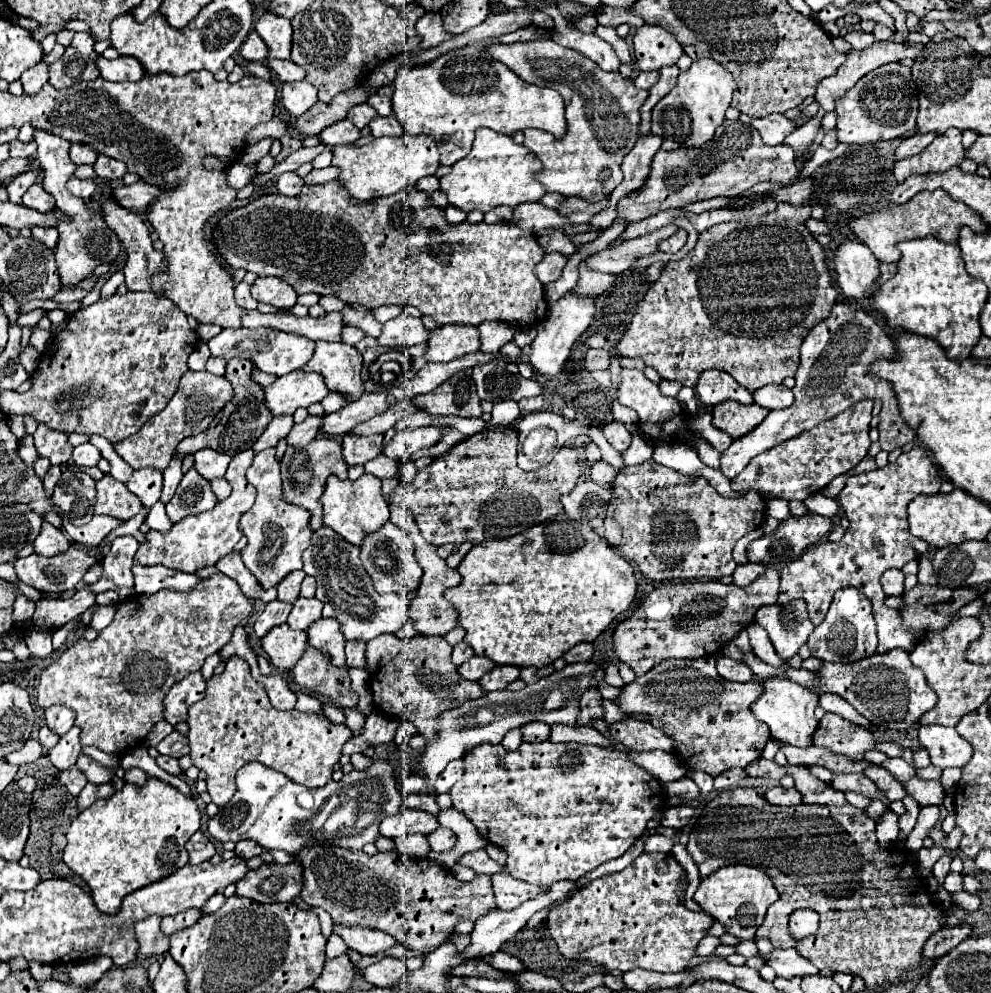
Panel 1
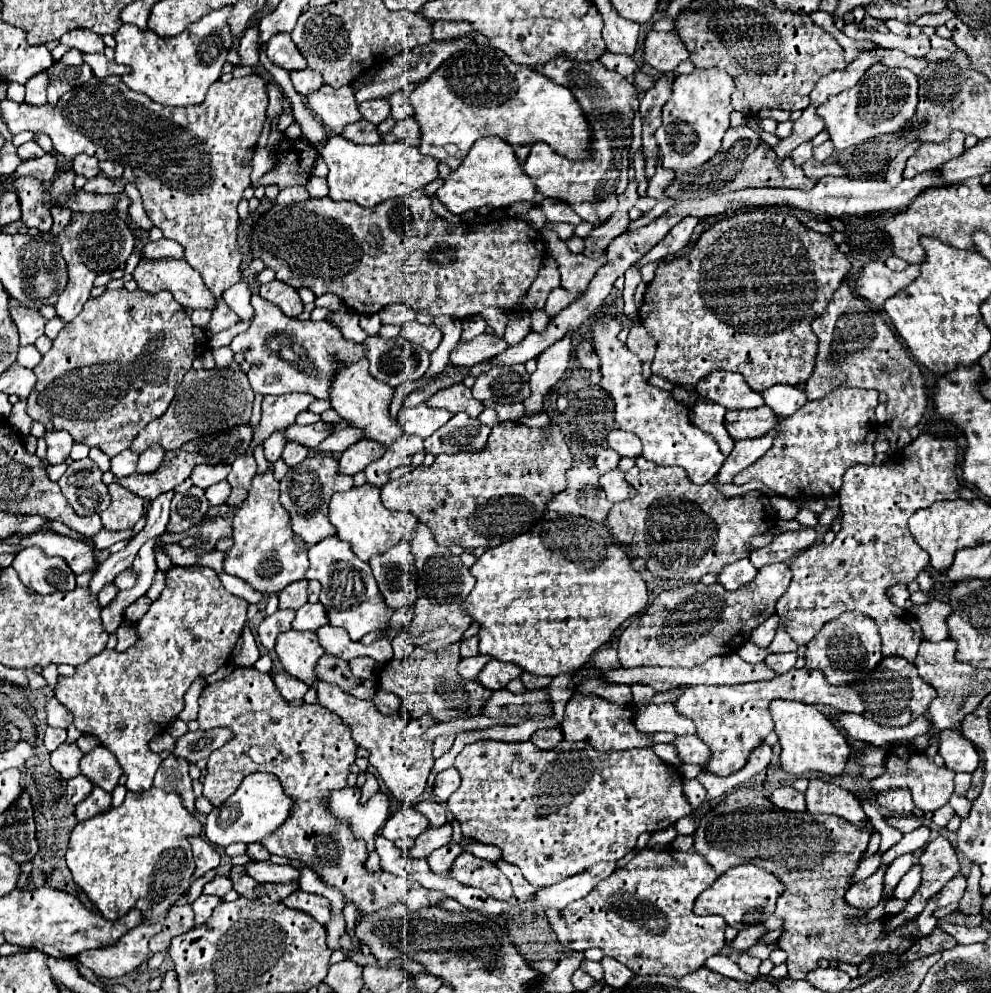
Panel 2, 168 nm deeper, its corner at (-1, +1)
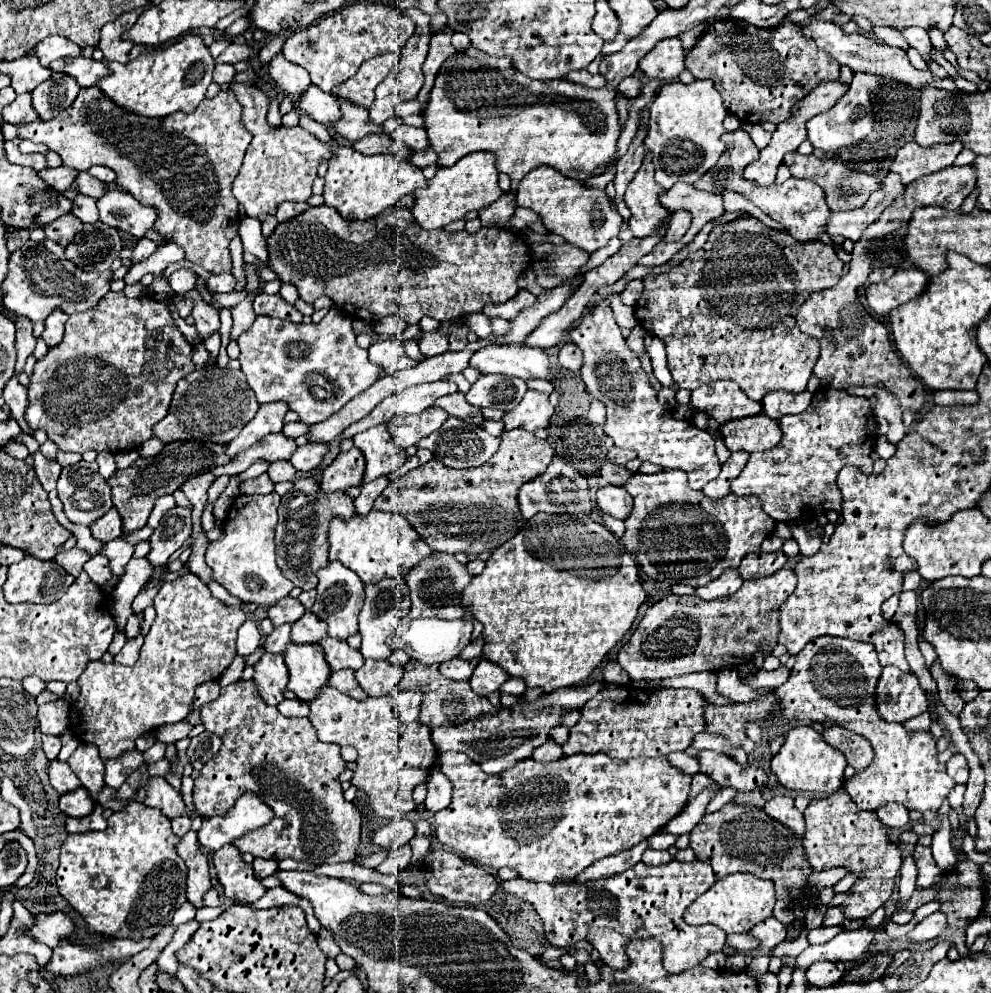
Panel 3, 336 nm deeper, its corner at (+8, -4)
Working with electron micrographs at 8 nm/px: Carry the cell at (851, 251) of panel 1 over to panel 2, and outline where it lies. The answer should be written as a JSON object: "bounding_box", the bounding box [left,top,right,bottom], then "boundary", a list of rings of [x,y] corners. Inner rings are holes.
{"bounding_box":[855,261,919,305],"boundary":[[[871,261],[861,269],[859,279],[855,281],[855,291],[873,305],[883,305],[887,297],[897,295],[917,277],[919,277],[919,265],[909,265],[905,271],[897,273],[887,269],[883,261]]]}

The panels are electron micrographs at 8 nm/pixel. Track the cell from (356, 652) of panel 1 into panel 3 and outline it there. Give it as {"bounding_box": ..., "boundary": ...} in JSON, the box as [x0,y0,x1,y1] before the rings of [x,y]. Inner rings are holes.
{"bounding_box":[354,660,402,696],"boundary":[[[364,660],[364,666],[354,672],[354,678],[368,696],[386,696],[402,678],[402,668],[386,660]]]}

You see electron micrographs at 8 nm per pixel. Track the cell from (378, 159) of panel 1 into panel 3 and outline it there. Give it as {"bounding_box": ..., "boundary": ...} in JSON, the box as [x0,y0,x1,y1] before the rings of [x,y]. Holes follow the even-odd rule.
{"bounding_box":[300,114,428,220],"boundary":[[[306,114],[300,116],[300,126],[306,128],[310,134],[314,134],[320,142],[328,144],[328,148],[332,152],[332,158],[328,160],[328,172],[324,176],[326,184],[324,184],[322,196],[324,196],[324,204],[336,208],[338,214],[344,218],[348,218],[348,216],[354,216],[358,220],[372,218],[372,216],[380,214],[382,210],[398,204],[398,200],[404,198],[406,194],[412,194],[416,188],[428,184],[422,170],[416,168],[412,162],[402,162],[390,154],[366,156],[366,154],[352,150],[350,146],[342,146],[342,144],[334,142],[334,138],[330,136],[330,132],[326,130],[324,124],[312,120]]]}

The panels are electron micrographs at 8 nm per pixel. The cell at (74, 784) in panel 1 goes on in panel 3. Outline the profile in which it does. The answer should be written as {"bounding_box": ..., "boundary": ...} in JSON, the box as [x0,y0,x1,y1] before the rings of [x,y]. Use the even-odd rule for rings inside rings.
{"bounding_box":[60,788,94,816],"boundary":[[[76,788],[72,792],[66,792],[64,796],[60,796],[60,810],[66,814],[66,816],[88,816],[90,810],[94,808],[94,802],[90,798],[90,794],[86,792],[86,788]]]}

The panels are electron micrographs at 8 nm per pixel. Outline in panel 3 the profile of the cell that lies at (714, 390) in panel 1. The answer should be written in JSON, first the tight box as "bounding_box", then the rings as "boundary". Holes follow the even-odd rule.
{"bounding_box":[690,382,762,424],"boundary":[[[712,382],[702,388],[696,388],[692,392],[690,404],[696,410],[706,412],[708,416],[714,416],[720,424],[726,420],[742,418],[742,416],[754,416],[762,412],[762,404],[756,400],[750,400],[734,382]]]}

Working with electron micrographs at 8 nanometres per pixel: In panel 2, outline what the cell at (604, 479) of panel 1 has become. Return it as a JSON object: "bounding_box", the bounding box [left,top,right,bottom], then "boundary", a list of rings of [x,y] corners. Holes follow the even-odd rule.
{"bounding_box":[601,469,635,503],"boundary":[[[613,469],[601,475],[601,487],[607,493],[607,499],[611,503],[619,503],[625,499],[635,497],[635,489],[625,481],[625,473],[621,469]]]}

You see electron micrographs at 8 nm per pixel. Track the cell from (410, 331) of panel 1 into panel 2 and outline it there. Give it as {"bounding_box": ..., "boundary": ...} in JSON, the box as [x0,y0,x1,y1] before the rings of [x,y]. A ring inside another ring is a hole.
{"bounding_box":[401,321,443,353],"boundary":[[[409,321],[407,325],[403,325],[401,337],[405,337],[411,343],[417,343],[423,349],[427,349],[429,353],[433,353],[437,349],[437,345],[441,343],[443,335],[437,325],[421,325],[417,321]]]}

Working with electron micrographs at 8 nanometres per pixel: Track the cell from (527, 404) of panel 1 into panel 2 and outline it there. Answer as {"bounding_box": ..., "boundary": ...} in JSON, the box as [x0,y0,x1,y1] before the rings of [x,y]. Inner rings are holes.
{"bounding_box":[483,401,525,421],"boundary":[[[492,401],[483,402],[485,408],[492,408],[497,411],[499,419],[501,421],[519,421],[525,413],[523,409],[523,403],[517,403],[517,405],[502,405],[498,403],[493,403]]]}

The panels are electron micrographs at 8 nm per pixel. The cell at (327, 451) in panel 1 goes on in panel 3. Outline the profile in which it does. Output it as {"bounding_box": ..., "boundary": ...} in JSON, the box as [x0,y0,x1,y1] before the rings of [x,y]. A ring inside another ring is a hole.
{"bounding_box":[276,476,354,590],"boundary":[[[314,476],[296,478],[290,492],[286,492],[278,506],[276,526],[276,562],[298,588],[312,590],[318,584],[314,572],[328,562],[328,522],[332,516],[350,518],[354,512],[354,500],[346,492],[320,492]]]}

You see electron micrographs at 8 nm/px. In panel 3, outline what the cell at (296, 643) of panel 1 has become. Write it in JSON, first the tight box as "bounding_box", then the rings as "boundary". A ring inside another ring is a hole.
{"bounding_box":[284,642,330,702],"boundary":[[[290,642],[284,652],[284,662],[290,672],[288,690],[300,700],[308,702],[316,696],[318,688],[326,686],[330,666],[322,656],[320,644],[294,644]]]}

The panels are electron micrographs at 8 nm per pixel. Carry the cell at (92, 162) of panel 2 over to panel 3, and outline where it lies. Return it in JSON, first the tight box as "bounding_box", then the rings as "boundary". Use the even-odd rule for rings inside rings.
{"bounding_box":[76,170,106,198],"boundary":[[[78,170],[78,174],[76,174],[76,188],[80,194],[92,196],[92,198],[98,198],[98,196],[102,196],[102,192],[106,192],[104,184],[84,170]]]}

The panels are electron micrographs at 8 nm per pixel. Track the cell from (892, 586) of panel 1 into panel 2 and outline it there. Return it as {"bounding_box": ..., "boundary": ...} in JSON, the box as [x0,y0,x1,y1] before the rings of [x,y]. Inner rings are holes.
{"bounding_box":[887,583,913,611],"boundary":[[[899,583],[899,585],[891,587],[887,595],[889,595],[891,603],[895,603],[897,607],[903,607],[903,609],[907,609],[907,611],[913,607],[913,603],[911,603],[911,599],[909,599],[909,591],[907,591],[907,585],[903,585],[903,583]]]}

